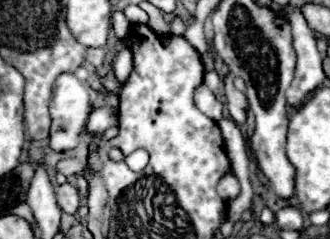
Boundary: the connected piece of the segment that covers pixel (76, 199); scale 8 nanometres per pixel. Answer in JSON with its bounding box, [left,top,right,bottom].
[56,183,80,219]

